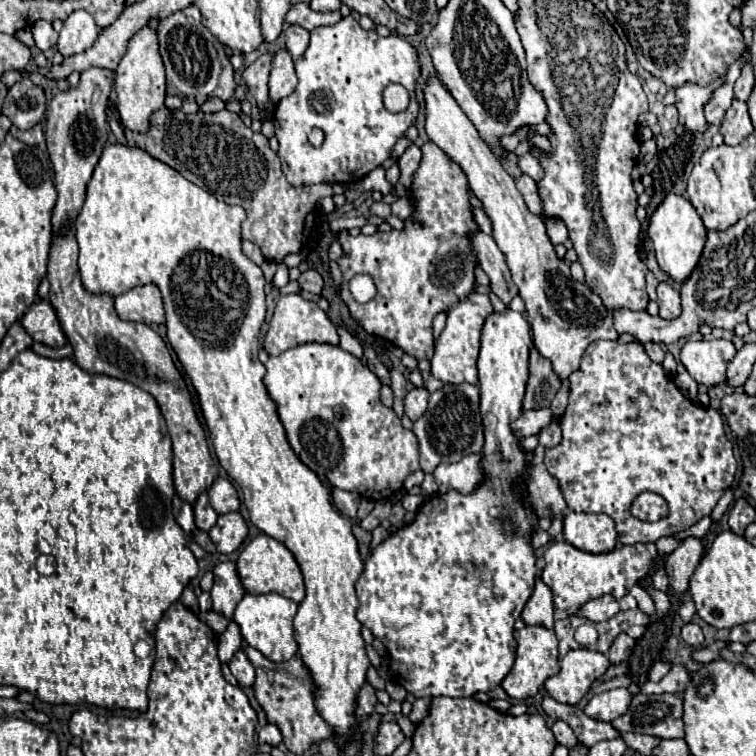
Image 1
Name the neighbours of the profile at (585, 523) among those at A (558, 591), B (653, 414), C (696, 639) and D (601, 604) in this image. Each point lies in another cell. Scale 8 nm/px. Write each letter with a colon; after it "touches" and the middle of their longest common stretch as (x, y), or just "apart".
A: touches (584, 550)
B: touches (600, 513)
C: apart
D: apart

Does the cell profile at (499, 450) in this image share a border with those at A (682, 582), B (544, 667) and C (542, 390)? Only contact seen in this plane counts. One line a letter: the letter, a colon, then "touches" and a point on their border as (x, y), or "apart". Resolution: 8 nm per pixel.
A: apart
B: touches (514, 657)
C: touches (527, 377)

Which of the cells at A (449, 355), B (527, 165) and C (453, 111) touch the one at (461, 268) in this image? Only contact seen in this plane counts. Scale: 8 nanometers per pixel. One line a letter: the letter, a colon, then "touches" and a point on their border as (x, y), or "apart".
A: touches (459, 302)
B: apart
C: touches (454, 162)

